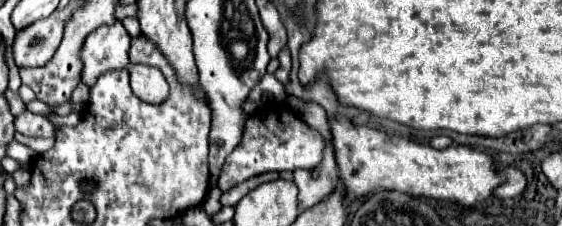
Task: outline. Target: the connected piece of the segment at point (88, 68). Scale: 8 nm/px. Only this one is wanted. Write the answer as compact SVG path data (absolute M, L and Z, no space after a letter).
M121 21L101 25L89 33L89 37L85 37L85 45L81 47L81 81L91 87L103 71L129 67L129 39L131 37Z

